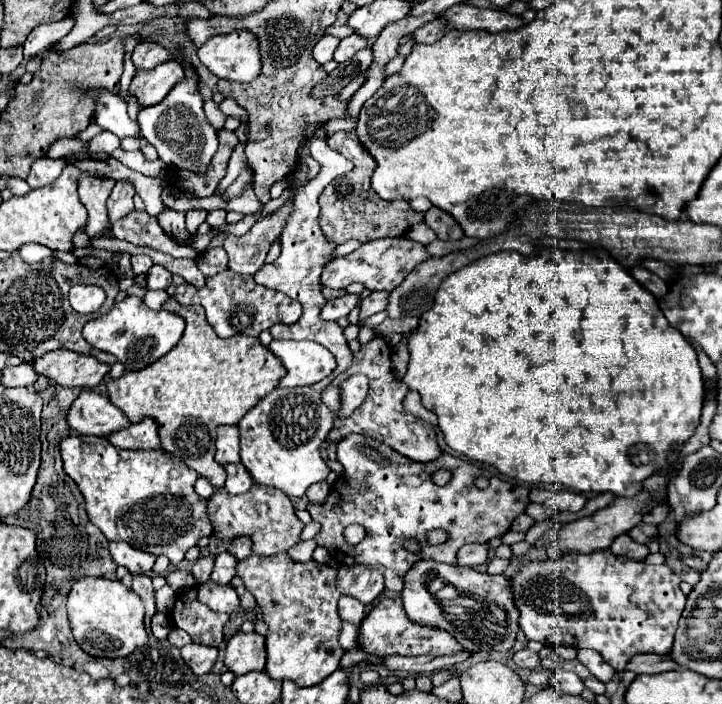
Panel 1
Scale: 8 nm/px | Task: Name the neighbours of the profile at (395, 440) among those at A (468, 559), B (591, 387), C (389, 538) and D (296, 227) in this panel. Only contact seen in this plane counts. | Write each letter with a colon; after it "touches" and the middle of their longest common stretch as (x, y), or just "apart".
A: apart
B: touches (403, 382)
C: touches (388, 446)
D: touches (347, 366)

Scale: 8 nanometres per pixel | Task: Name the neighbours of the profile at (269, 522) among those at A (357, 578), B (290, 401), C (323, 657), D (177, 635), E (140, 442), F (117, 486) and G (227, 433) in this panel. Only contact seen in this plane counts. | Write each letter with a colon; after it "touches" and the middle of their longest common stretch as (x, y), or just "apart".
A: apart
B: touches (274, 488)
C: touches (269, 555)
D: apart
E: apart
F: touches (207, 516)
G: apart

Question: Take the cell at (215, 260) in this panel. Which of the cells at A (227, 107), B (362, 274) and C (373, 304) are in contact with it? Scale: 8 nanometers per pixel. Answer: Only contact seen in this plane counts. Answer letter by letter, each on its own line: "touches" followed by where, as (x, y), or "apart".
A: apart
B: apart
C: apart

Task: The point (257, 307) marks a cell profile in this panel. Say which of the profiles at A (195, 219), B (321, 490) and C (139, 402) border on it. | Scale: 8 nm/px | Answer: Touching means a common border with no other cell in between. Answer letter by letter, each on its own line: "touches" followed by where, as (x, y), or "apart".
A: apart
B: apart
C: touches (211, 325)

